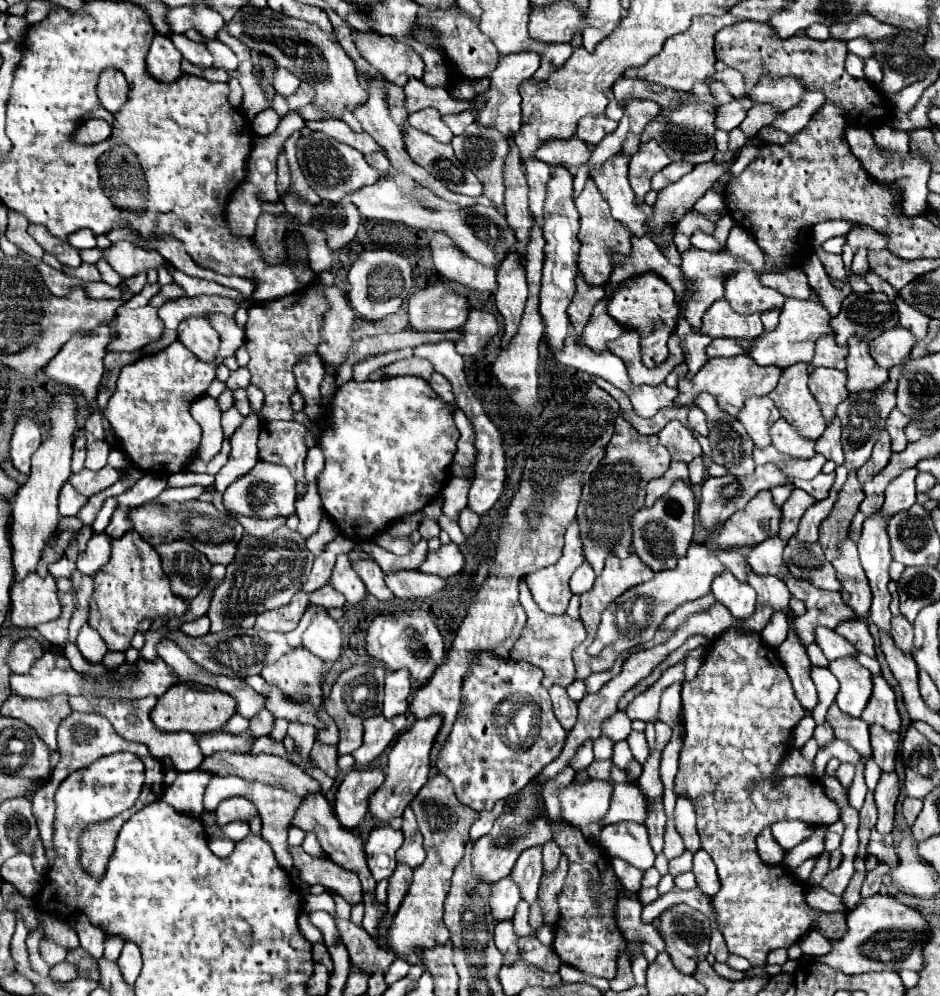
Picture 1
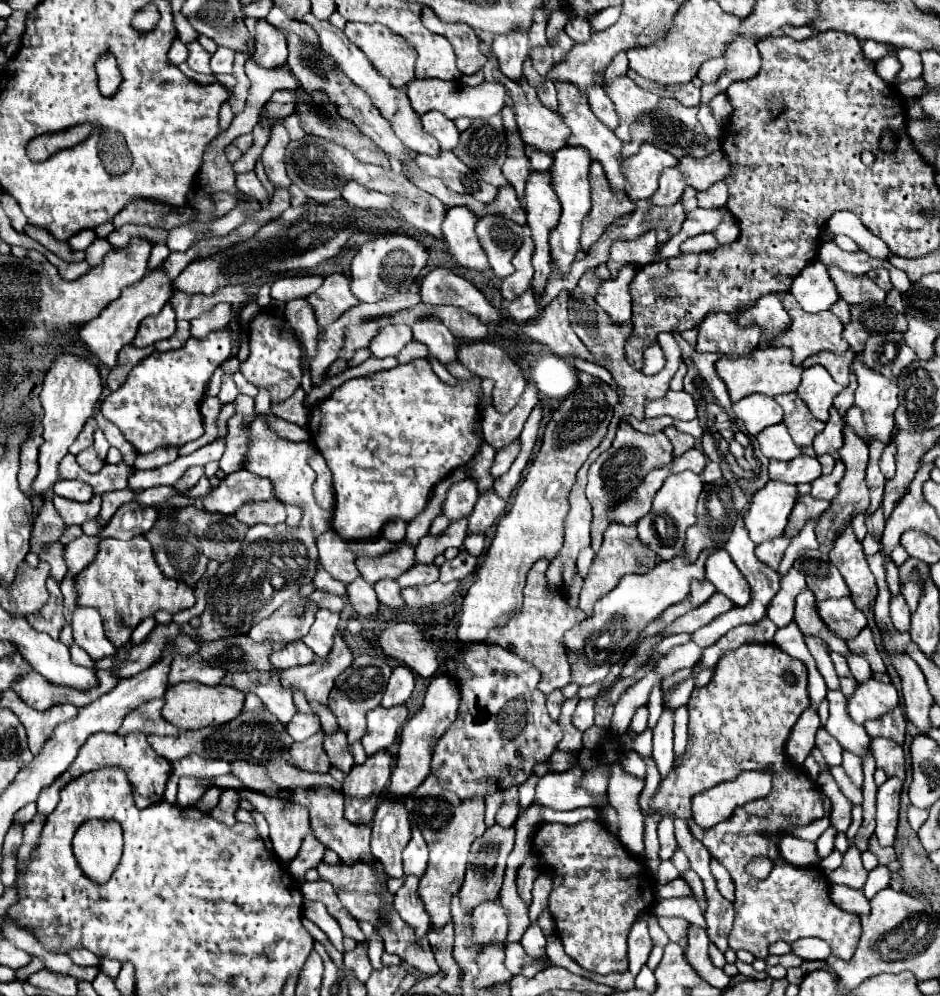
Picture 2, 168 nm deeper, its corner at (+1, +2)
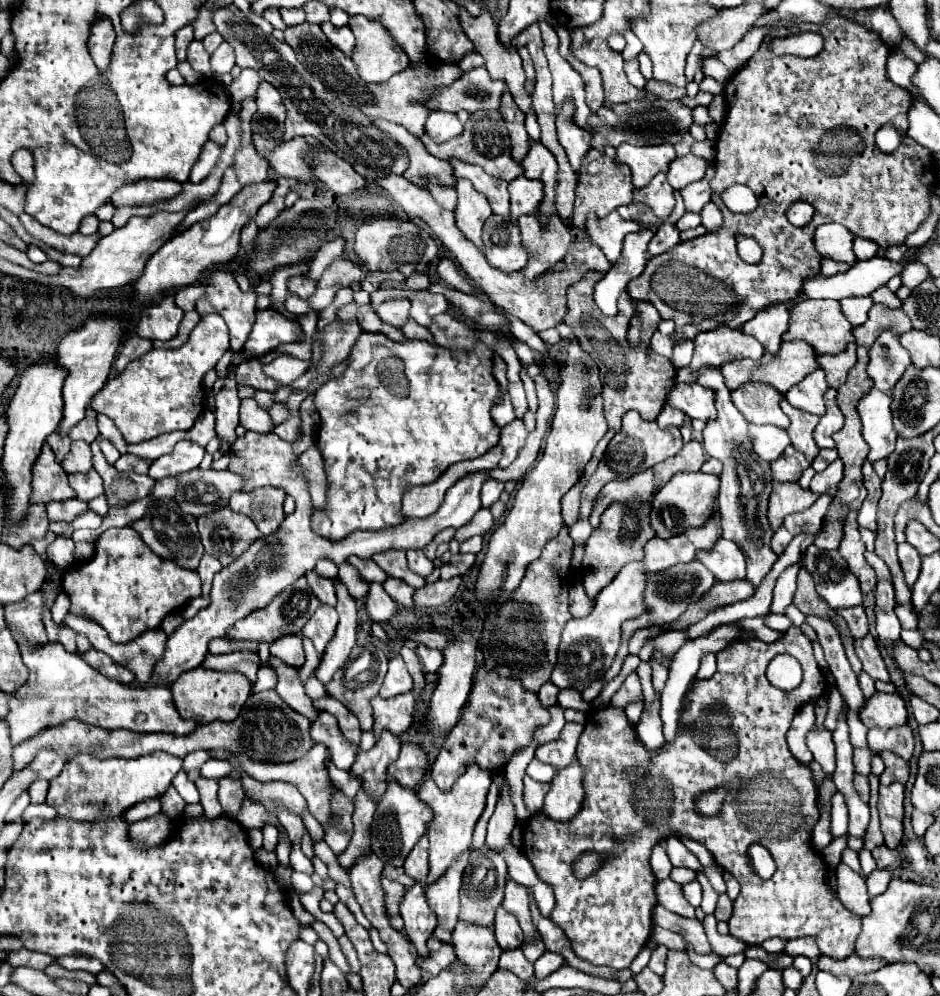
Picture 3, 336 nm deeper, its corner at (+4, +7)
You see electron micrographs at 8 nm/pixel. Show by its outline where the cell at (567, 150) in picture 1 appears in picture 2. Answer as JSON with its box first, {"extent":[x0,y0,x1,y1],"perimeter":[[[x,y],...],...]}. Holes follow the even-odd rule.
{"extent":[482,41,570,153],"perimeter":[[[482,41],[482,53],[484,53],[484,55],[492,61],[492,65],[494,65],[494,67],[492,67],[492,77],[494,77],[496,81],[504,83],[506,89],[508,89],[508,93],[510,93],[510,97],[512,97],[516,121],[518,121],[518,127],[520,127],[520,133],[522,133],[524,143],[526,143],[526,145],[534,145],[536,149],[548,151],[548,153],[554,153],[554,151],[558,151],[560,147],[564,147],[564,145],[566,145],[566,139],[568,139],[568,135],[570,135],[568,127],[564,125],[564,121],[560,121],[560,117],[558,117],[554,111],[546,109],[546,107],[538,101],[536,89],[528,85],[526,77],[522,75],[520,81],[508,81],[508,77],[502,77],[502,75],[500,75],[500,69],[496,69],[496,57],[492,57],[492,49],[490,49],[490,45],[484,43],[484,41]]]}

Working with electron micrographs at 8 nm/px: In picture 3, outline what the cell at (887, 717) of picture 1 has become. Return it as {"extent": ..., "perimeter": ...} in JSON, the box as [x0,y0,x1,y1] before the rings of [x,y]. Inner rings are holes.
{"extent":[867,724,913,760],"perimeter":[[[907,724],[897,726],[897,728],[871,728],[867,734],[867,742],[873,754],[881,750],[889,750],[905,760],[911,758],[913,754],[913,732]]]}

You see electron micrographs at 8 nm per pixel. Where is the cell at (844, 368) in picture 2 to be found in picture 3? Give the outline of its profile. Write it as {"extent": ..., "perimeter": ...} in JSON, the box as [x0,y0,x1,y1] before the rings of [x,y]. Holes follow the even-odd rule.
{"extent":[817,344,857,388],"perimeter":[[[847,344],[847,348],[839,354],[819,354],[817,362],[825,370],[829,386],[839,388],[847,380],[849,368],[853,368],[857,356],[855,356],[855,344]]]}

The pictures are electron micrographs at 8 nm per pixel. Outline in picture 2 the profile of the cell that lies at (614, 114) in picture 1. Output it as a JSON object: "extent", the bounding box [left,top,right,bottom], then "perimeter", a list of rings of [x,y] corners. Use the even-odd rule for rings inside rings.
{"extent":[604,53,628,81],"perimeter":[[[618,53],[618,55],[614,57],[614,61],[612,61],[612,65],[608,65],[604,77],[606,77],[606,81],[612,81],[612,79],[616,79],[616,77],[626,75],[626,71],[628,71],[628,59],[626,59],[626,53]]]}

